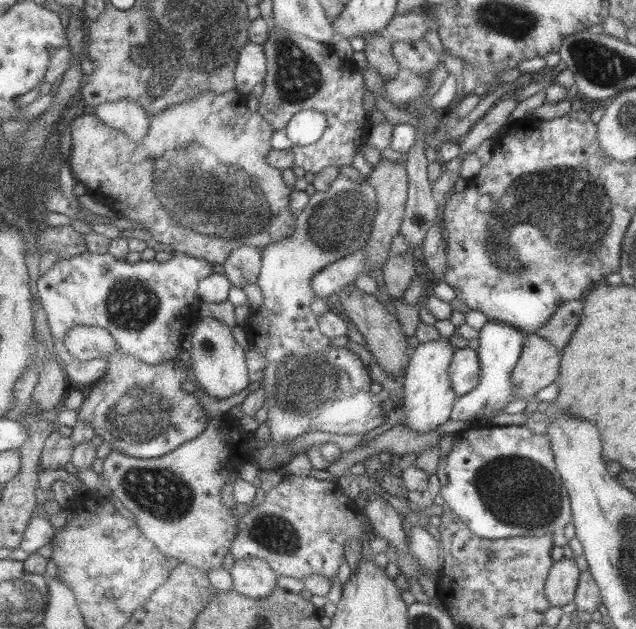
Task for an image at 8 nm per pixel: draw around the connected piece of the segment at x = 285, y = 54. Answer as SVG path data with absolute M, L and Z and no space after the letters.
M270 27L269 37L262 45L266 59L266 74L262 82L264 84L262 93L258 95L257 112L260 117L268 122L273 130L284 129L288 120L302 109L317 110L325 117L326 129L317 142L306 146L294 145L289 148L293 157L293 167L299 167L305 172L314 174L328 166L336 168L352 166L354 150L361 145L361 139L370 126L362 109L362 96L365 90L362 70L352 72L346 58L340 58L334 53L332 44L316 42L283 28Z

